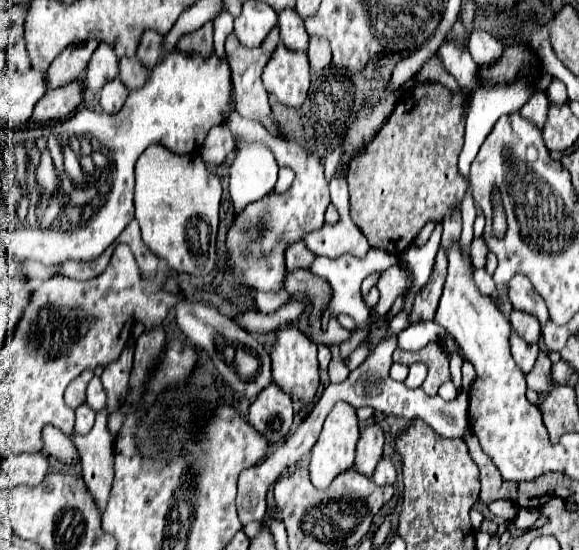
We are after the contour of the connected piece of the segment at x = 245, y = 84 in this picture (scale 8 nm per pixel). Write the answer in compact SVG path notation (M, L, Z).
M273 27L271 33L267 35L267 39L263 41L263 45L259 47L253 47L253 49L247 49L243 45L237 43L235 35L227 35L227 41L225 41L225 51L227 51L227 61L229 61L229 67L231 67L231 79L233 79L233 87L235 87L235 103L237 103L237 113L241 117L249 117L249 119L257 119L271 135L281 135L279 131L279 125L277 121L273 119L271 115L271 107L269 107L269 95L261 83L261 71L263 67L267 65L271 53L275 51L279 43L279 29Z

